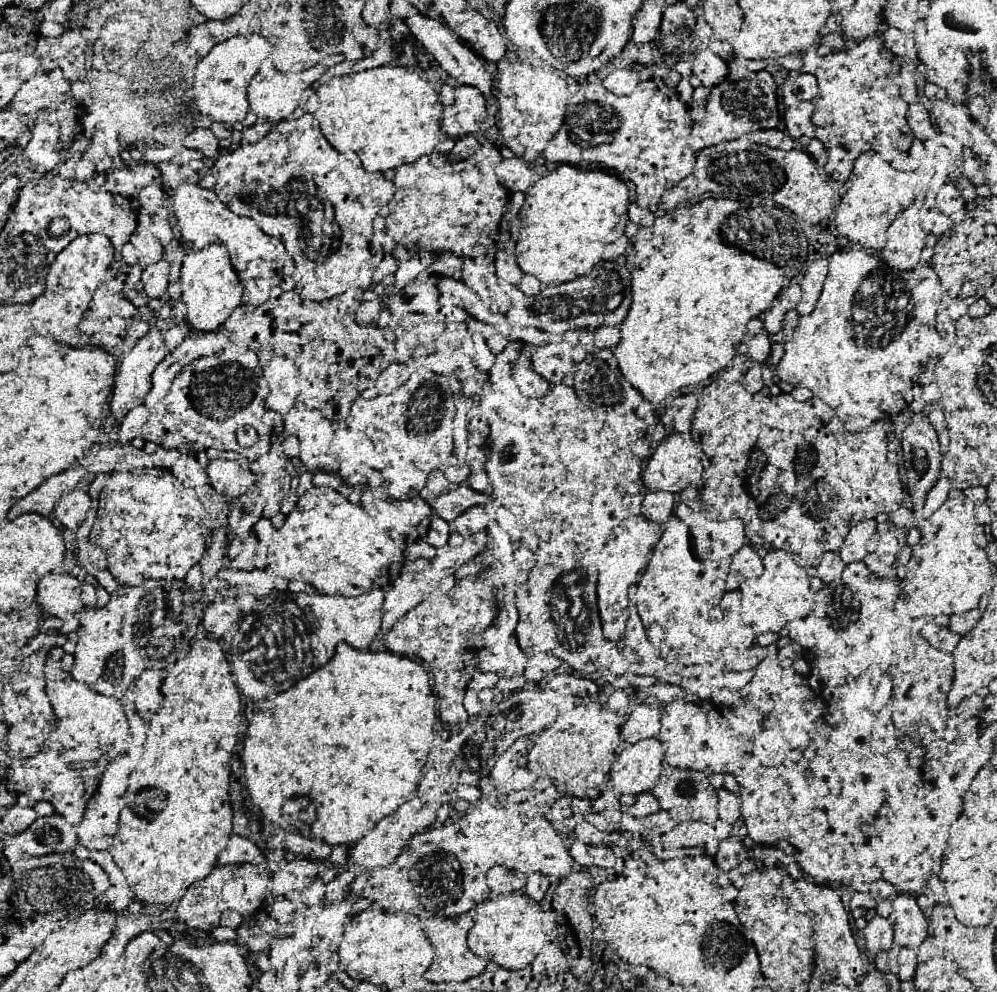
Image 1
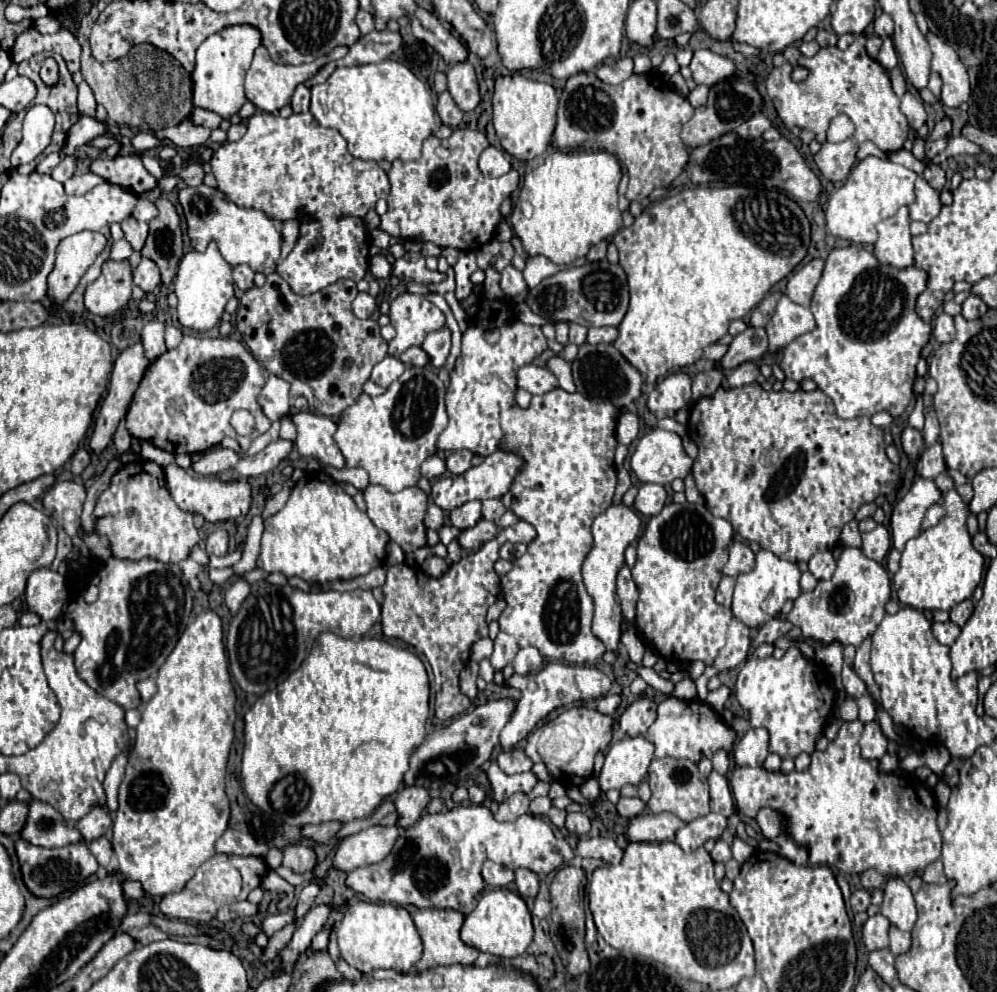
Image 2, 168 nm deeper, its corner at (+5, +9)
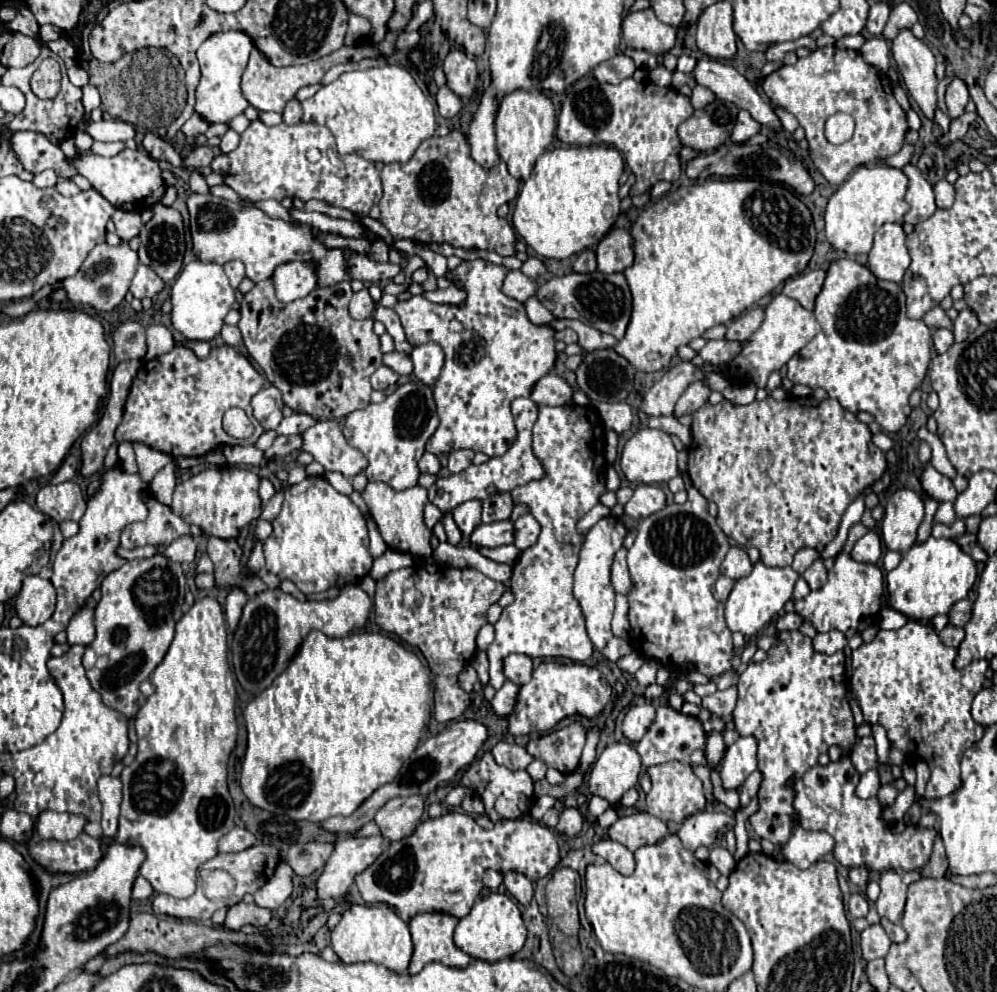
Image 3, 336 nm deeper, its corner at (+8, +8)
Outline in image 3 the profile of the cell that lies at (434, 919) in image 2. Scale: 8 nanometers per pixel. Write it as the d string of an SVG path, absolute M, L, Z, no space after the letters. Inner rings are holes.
M418 913L410 921L414 941L414 955L410 961L412 975L432 961L450 967L466 967L470 963L470 955L458 949L452 941L456 923L458 919L446 913Z

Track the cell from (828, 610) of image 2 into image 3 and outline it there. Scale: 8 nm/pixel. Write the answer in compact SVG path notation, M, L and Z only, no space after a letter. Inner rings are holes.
M856 523L850 529L850 533L848 533L848 539L846 539L842 551L836 555L834 567L828 571L828 581L824 583L824 587L820 587L818 591L812 591L804 599L794 601L796 613L804 621L812 623L818 633L828 633L828 631L838 629L838 631L844 633L846 639L850 639L856 633L862 633L866 627L870 627L872 623L878 621L880 601L882 601L882 593L884 593L884 575L882 575L882 571L876 565L872 565L872 563L858 563L850 555L854 543L866 531L868 529L862 523Z

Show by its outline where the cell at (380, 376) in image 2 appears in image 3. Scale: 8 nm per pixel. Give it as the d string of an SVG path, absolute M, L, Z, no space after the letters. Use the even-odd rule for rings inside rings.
M382 365L382 367L378 367L378 369L372 373L370 383L372 383L372 387L374 387L374 389L386 389L388 385L398 383L398 375L396 375L390 367Z

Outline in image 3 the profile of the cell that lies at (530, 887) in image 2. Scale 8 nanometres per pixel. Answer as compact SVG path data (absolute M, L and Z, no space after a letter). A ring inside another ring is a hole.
M508 871L504 875L504 885L522 905L530 903L532 895L534 895L534 887L532 887L532 881L528 877L524 877L522 873L516 873L516 871Z

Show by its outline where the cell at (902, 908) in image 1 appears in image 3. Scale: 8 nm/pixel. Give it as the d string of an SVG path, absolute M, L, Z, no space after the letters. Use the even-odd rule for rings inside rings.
M882 871L880 877L880 897L876 901L876 911L880 917L890 919L892 923L900 923L906 905L906 885L902 883L900 873Z

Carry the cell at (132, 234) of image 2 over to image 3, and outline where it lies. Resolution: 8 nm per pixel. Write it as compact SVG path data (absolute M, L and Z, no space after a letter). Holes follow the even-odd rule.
M118 209L114 215L112 215L112 221L116 225L116 233L122 241L130 241L134 239L138 233L140 233L140 227L142 227L142 219L140 219L140 213L136 211L122 211Z

